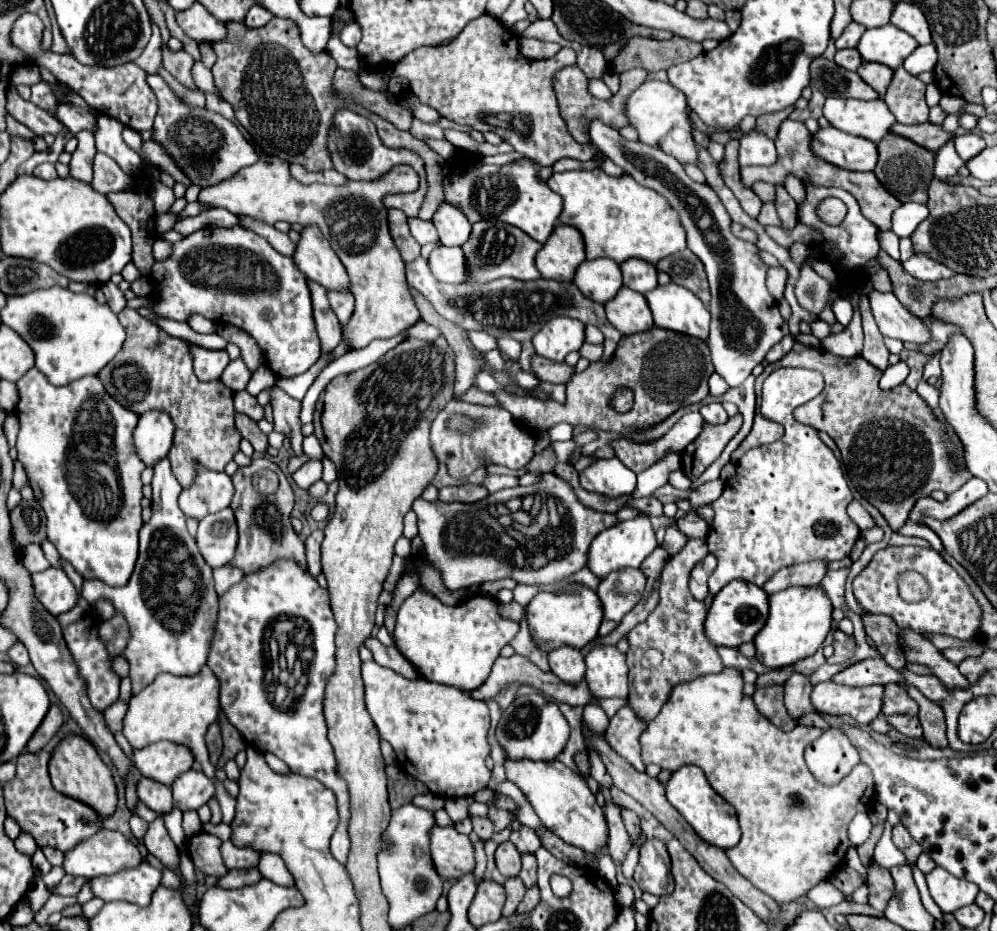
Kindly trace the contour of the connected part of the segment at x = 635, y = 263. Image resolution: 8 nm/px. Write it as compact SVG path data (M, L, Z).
M630 258L630 260L622 262L620 268L624 274L626 288L632 288L640 294L646 294L658 286L658 270L650 262L644 262L640 258Z

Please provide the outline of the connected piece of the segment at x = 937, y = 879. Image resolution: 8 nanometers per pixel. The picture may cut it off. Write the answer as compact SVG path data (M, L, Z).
M936 866L930 874L926 874L926 882L932 900L940 906L942 912L956 912L958 908L972 904L978 894L976 884L954 878L940 866Z

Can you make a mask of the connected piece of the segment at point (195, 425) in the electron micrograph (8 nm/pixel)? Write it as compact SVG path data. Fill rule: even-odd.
M124 308L118 314L118 320L126 330L126 342L114 360L98 374L108 394L136 414L164 410L172 416L176 434L168 458L172 462L172 474L182 488L188 488L194 480L194 460L200 460L210 470L224 470L240 450L242 440L234 426L232 390L228 390L220 380L200 382L196 378L188 344L182 338L166 334L132 308Z

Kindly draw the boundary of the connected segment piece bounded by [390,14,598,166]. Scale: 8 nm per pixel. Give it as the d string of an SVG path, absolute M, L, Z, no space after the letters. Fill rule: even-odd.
M484 14L472 20L448 46L412 50L390 68L390 74L410 80L414 96L438 110L440 116L480 132L492 130L518 154L540 166L552 166L560 158L592 160L598 154L596 146L580 144L570 136L552 90L554 72L576 62L574 50L562 48L552 58L528 60L520 54L516 40L509 28Z

